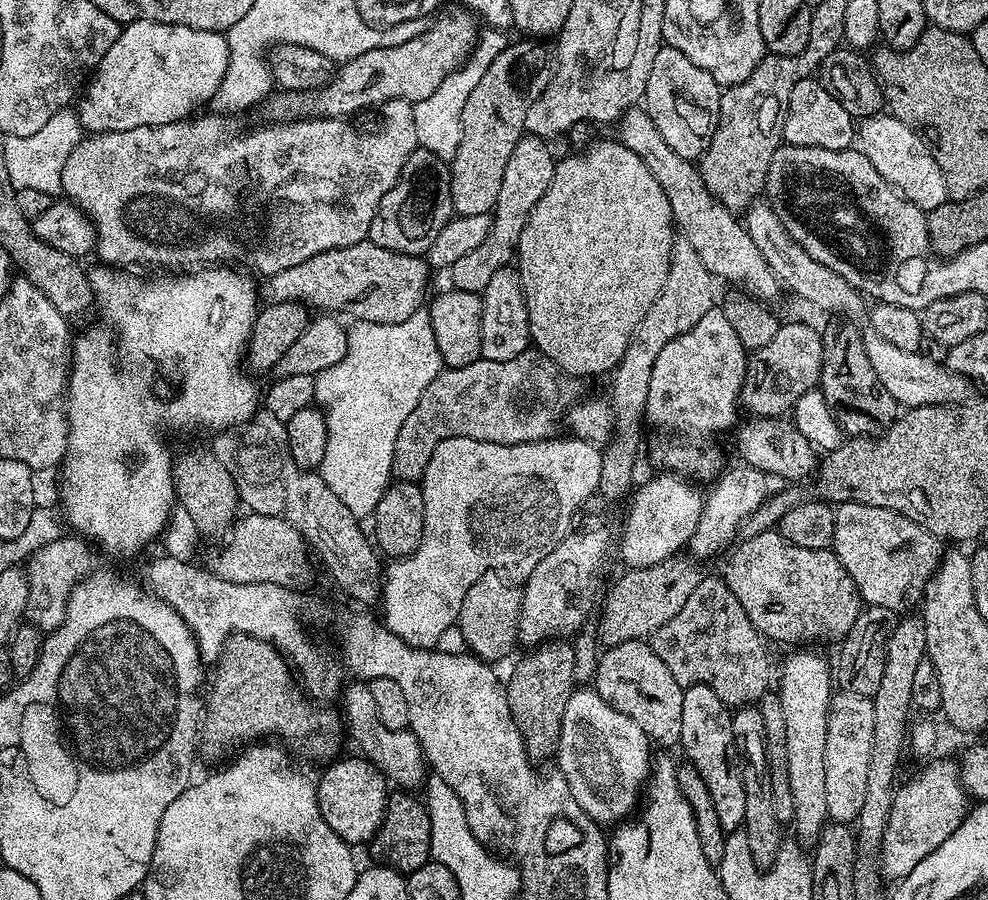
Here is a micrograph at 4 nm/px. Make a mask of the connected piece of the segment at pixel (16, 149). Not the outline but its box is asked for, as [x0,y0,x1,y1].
[2,106,81,197]

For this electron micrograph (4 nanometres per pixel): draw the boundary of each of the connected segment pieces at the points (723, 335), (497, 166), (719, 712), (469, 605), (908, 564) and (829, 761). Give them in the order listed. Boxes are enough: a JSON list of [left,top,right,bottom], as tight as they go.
[[644,306,749,440],[450,38,550,216],[678,684,746,833],[458,574,522,662],[832,503,942,614],[826,691,874,824]]

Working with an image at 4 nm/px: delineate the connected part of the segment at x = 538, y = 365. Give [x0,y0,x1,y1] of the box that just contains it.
[392,350,581,482]

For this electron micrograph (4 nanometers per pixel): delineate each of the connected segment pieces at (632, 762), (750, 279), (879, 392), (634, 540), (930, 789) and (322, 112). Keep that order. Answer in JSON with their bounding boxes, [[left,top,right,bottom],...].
[[554,687,654,826],[618,106,782,302],[818,318,900,436],[618,474,705,568],[879,759,970,882],[266,8,478,122]]

